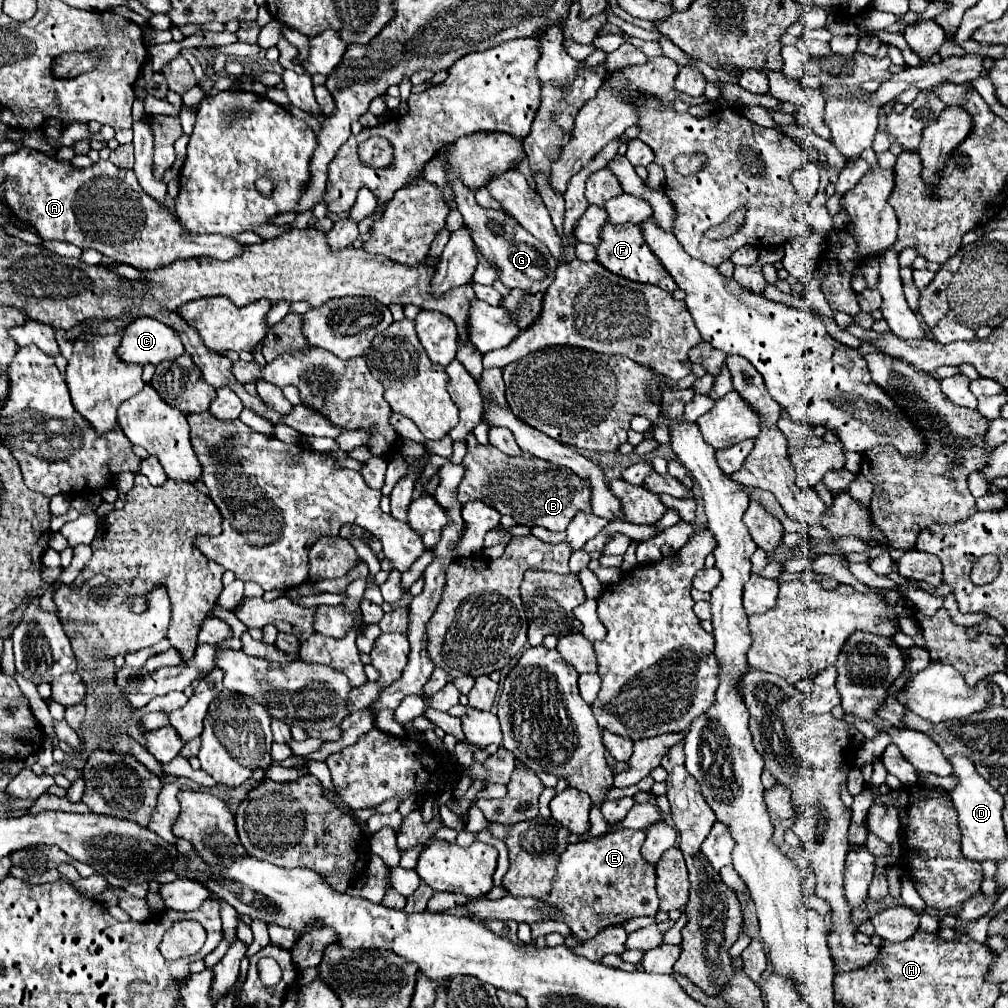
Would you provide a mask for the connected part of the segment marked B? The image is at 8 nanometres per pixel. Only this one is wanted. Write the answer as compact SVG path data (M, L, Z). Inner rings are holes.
M468 434L468 452L462 460L466 466L464 482L458 486L458 500L462 504L470 500L482 500L488 506L494 506L500 514L512 516L518 524L524 526L542 526L550 532L564 532L576 512L592 512L590 510L590 492L592 488L584 478L576 472L556 466L552 462L544 462L538 458L530 458L524 462L524 454L516 458L508 458L502 464L502 454L498 456L496 448L490 444L480 444L474 434Z

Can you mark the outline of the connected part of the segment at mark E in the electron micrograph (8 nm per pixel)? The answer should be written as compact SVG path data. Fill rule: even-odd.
M616 830L606 838L590 838L586 842L568 844L556 866L552 890L542 902L558 910L552 920L568 924L572 934L586 942L608 926L620 926L630 918L654 916L658 912L654 866L644 862L640 848L644 830Z

